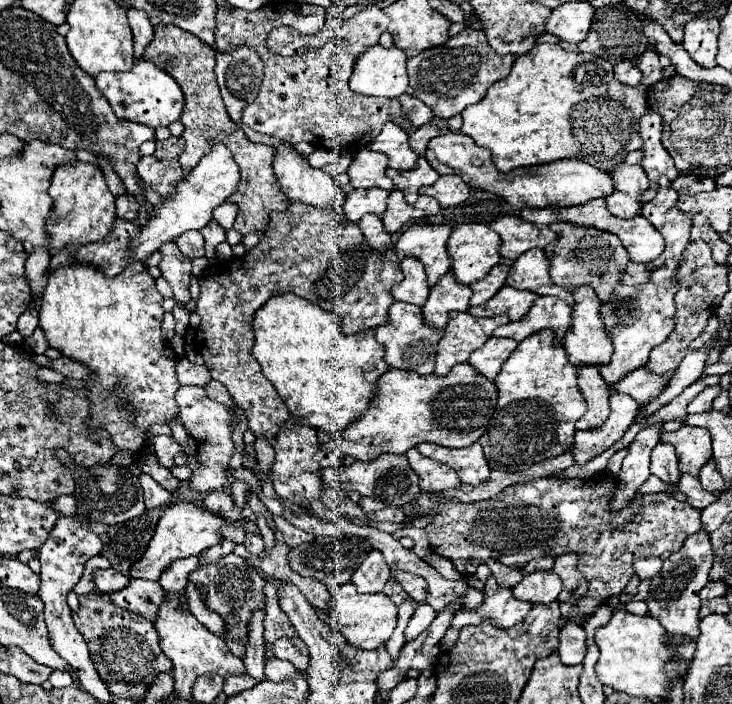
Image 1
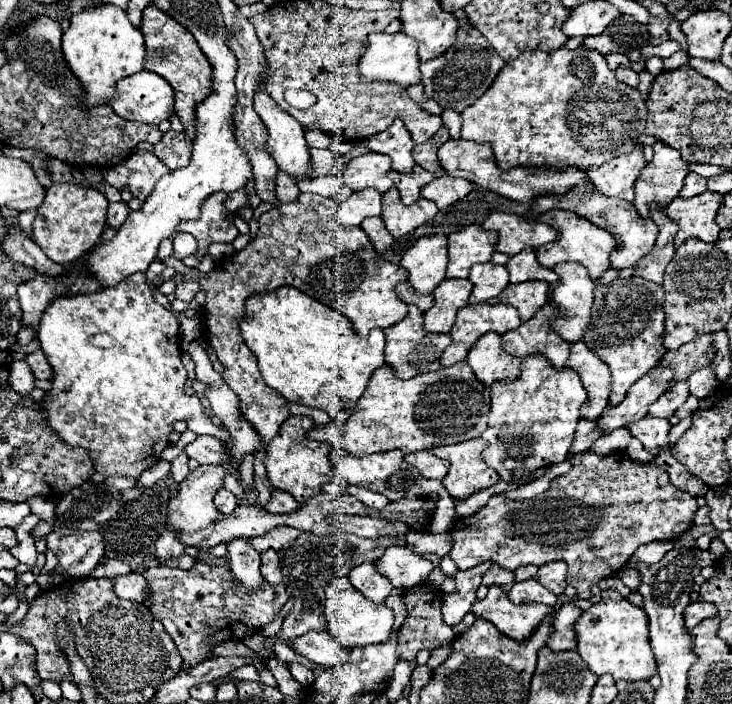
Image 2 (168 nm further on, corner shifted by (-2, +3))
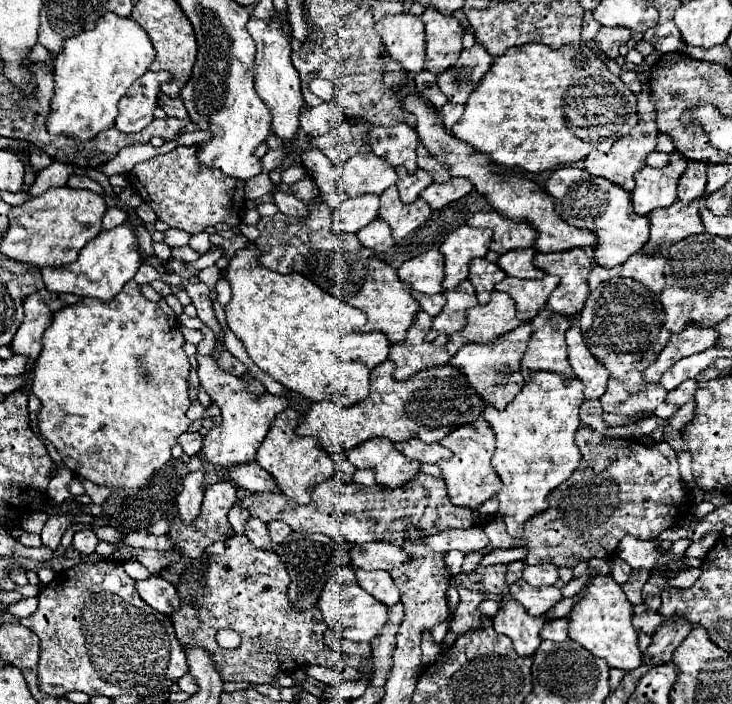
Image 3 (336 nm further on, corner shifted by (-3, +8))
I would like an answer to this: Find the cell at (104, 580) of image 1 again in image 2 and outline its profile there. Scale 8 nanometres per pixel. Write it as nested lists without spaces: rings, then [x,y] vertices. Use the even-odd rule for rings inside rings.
[[[127,574],[127,576],[119,576],[113,580],[115,582],[115,592],[117,596],[125,598],[125,600],[133,600],[133,602],[141,602],[141,604],[149,604],[151,598],[151,588],[145,580],[143,574]]]

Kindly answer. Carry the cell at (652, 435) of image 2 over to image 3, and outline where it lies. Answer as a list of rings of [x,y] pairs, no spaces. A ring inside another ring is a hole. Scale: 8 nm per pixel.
[[[612,277],[590,291],[586,309],[580,315],[580,329],[592,355],[610,371],[608,389],[600,399],[602,409],[626,417],[638,415],[638,419],[654,417],[656,407],[666,401],[666,390],[660,384],[644,383],[642,371],[658,359],[658,353],[670,339],[670,331],[664,327],[664,309],[658,295],[646,291],[642,283],[634,283],[632,279]]]

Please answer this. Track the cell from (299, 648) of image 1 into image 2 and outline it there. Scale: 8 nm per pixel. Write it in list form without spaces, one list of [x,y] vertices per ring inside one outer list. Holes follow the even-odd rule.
[[[327,630],[307,632],[305,636],[293,640],[293,648],[307,660],[323,666],[339,666],[349,660],[349,648],[337,644],[337,640],[333,640]]]

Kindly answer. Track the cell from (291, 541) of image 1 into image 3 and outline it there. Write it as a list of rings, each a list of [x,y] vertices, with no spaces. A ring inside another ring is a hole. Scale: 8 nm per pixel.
[[[272,521],[270,523],[270,539],[272,539],[274,545],[282,543],[284,537],[288,537],[290,533],[292,533],[292,529],[290,529],[288,523],[282,523],[282,521]]]

